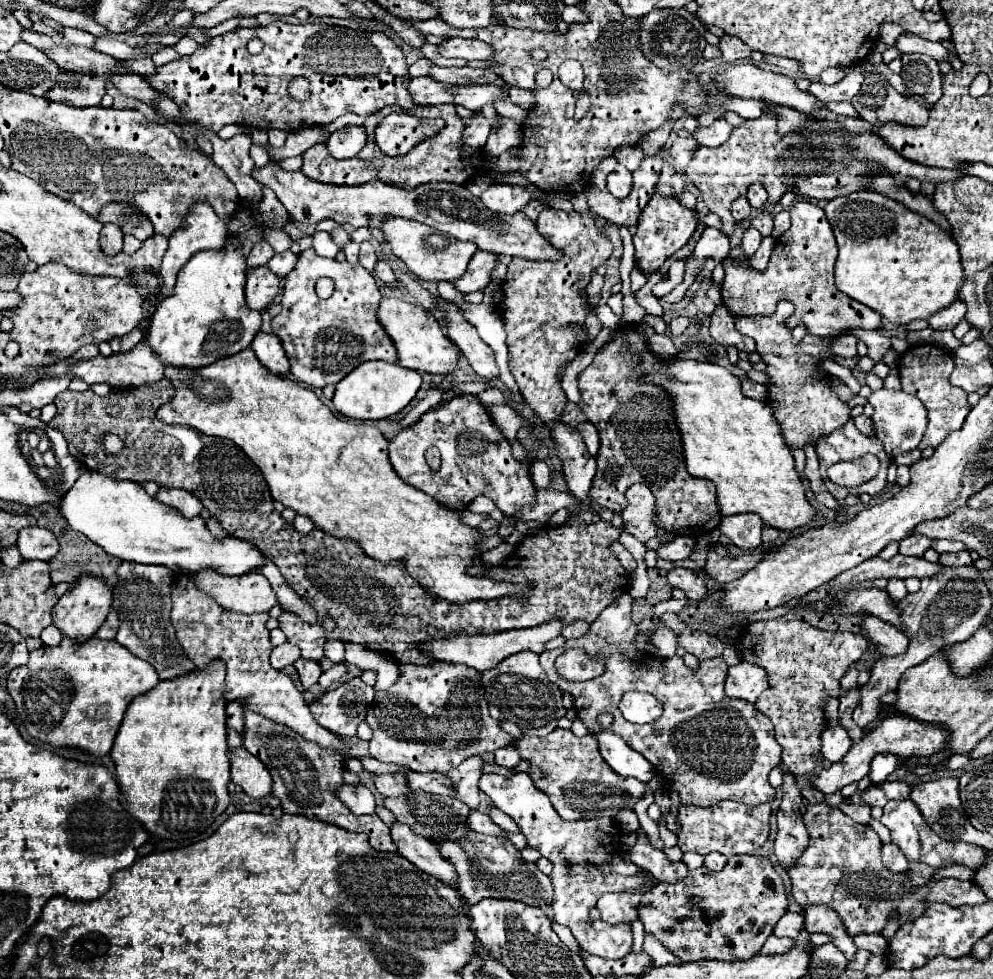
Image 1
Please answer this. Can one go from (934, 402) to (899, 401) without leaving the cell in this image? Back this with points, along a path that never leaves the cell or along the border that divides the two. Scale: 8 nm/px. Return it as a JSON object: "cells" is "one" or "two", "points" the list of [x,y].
{"cells":"two","points":[[891,459],[916,449],[925,434],[928,423],[927,409],[925,409],[921,400],[902,390]]}

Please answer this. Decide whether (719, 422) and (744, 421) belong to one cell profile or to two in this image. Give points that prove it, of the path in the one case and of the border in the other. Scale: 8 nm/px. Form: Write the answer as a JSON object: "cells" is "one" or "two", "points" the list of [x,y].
{"cells":"one","points":[[731,421]]}

